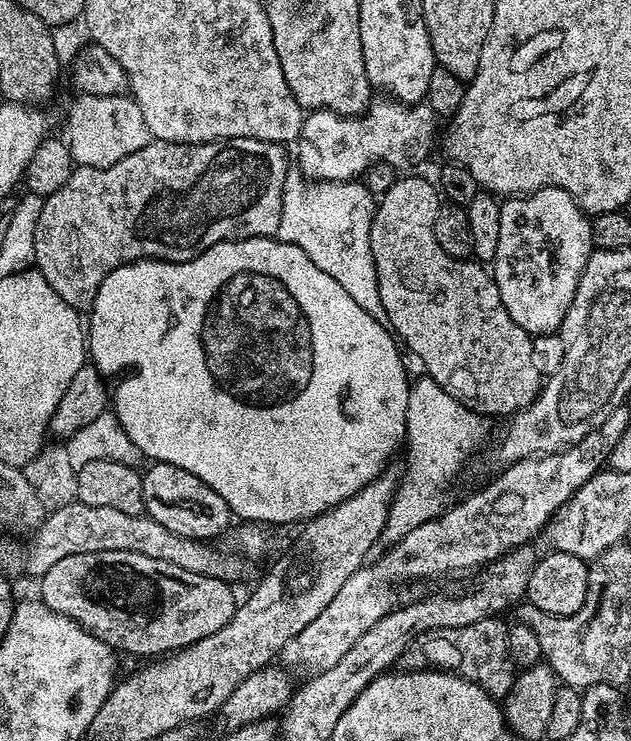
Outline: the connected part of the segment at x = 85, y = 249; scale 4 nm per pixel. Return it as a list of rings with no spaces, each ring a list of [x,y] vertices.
[[[153,138],[149,144],[142,146],[142,150],[134,150],[134,154],[126,154],[126,158],[122,158],[122,162],[114,162],[114,166],[106,166],[105,168],[85,168],[83,166],[73,167],[70,178],[66,178],[66,182],[58,190],[54,190],[54,194],[43,197],[40,205],[40,213],[38,214],[38,222],[34,226],[34,267],[36,271],[42,273],[46,278],[46,282],[50,282],[50,286],[54,286],[54,294],[58,294],[58,298],[62,298],[62,302],[66,302],[70,307],[77,310],[91,309],[94,298],[98,294],[98,290],[102,286],[102,282],[114,270],[118,270],[122,264],[135,264],[137,260],[168,260],[172,264],[181,264],[187,260],[192,260],[195,256],[201,256],[207,248],[213,248],[215,244],[221,244],[223,240],[249,240],[255,236],[270,236],[275,237],[278,230],[278,222],[282,214],[282,190],[284,183],[290,171],[290,156],[286,153],[285,145],[271,144],[265,140],[255,140],[254,138],[234,138],[233,140],[226,140],[217,143],[215,146],[212,144],[175,144],[174,142],[166,142],[165,140],[158,140]]]

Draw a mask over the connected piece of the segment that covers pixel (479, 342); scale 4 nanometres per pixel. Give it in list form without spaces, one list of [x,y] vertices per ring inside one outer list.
[[[416,174],[401,175],[394,186],[379,197],[370,226],[370,250],[378,274],[383,319],[390,325],[399,343],[424,363],[423,371],[462,406],[485,418],[511,418],[522,409],[529,408],[540,395],[542,377],[538,366],[534,366],[532,336],[522,330],[514,318],[510,318],[506,306],[502,306],[496,277],[483,263],[472,258],[455,260],[442,250],[442,246],[438,246],[438,242],[434,242],[432,223],[442,200],[433,181],[431,184],[420,176],[412,175]]]

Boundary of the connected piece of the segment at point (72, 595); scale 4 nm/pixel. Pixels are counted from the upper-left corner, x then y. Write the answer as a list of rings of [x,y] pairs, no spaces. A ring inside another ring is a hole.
[[[102,550],[94,554],[70,554],[70,558],[62,558],[62,562],[54,562],[54,566],[50,566],[50,570],[46,570],[46,574],[39,577],[40,592],[38,592],[38,596],[46,606],[50,606],[50,610],[63,616],[69,616],[90,634],[94,634],[99,640],[110,645],[113,650],[119,650],[121,653],[123,653],[122,651],[129,652],[132,656],[160,658],[165,654],[178,652],[181,648],[189,648],[194,642],[214,634],[214,630],[222,630],[222,626],[226,626],[226,622],[230,622],[230,618],[236,613],[238,599],[236,600],[231,586],[226,581],[227,579],[219,576],[203,576],[194,574],[190,570],[182,570],[182,566],[174,566],[174,562],[162,562],[162,558],[146,558],[146,554],[134,554],[130,550]]]

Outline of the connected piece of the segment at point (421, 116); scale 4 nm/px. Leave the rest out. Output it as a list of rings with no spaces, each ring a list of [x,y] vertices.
[[[380,98],[375,102],[368,105],[362,116],[339,116],[333,112],[321,112],[319,110],[312,110],[307,113],[304,117],[304,125],[300,131],[298,139],[295,141],[294,147],[296,147],[296,156],[294,152],[294,160],[298,165],[299,171],[303,173],[307,179],[315,182],[317,180],[356,180],[357,178],[363,177],[364,172],[372,164],[389,164],[391,168],[397,170],[412,170],[415,164],[420,164],[428,155],[432,152],[432,143],[436,140],[436,124],[438,124],[438,118],[432,112],[432,109],[428,107],[427,103],[421,102],[419,104],[397,104],[395,100],[391,98]]]

